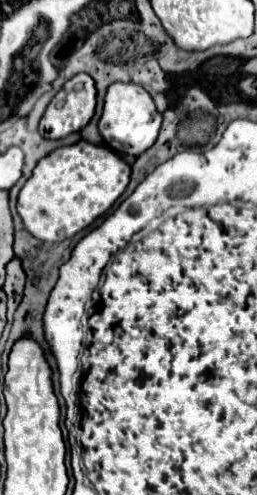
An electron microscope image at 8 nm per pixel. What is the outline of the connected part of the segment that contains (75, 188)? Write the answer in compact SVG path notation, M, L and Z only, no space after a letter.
M79 140L73 146L63 146L47 154L39 160L39 164L33 170L33 176L25 182L25 186L19 192L17 198L17 212L25 224L25 228L43 242L61 242L65 238L75 236L83 228L87 228L95 218L105 214L109 206L125 192L129 184L131 168L109 148L91 144L87 140Z

